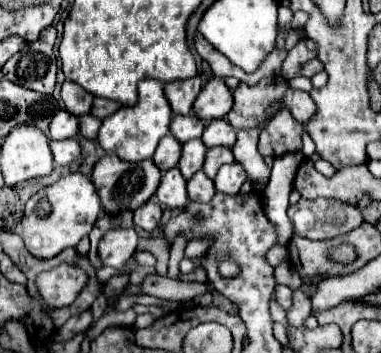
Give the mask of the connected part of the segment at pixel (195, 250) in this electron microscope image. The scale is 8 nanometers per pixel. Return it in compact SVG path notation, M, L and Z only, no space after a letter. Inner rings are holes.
M192 239L192 241L188 243L188 247L186 247L186 257L188 257L188 259L192 259L192 257L202 257L202 255L208 251L210 245L212 245L212 239Z

